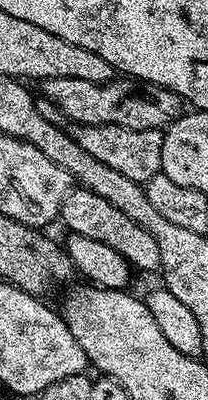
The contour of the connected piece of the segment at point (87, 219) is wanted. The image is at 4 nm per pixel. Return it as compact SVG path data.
M81 188L71 189L66 199L62 201L60 222L67 226L65 229L69 233L89 236L92 240L100 240L100 244L108 244L108 248L116 248L116 252L120 252L120 256L124 256L124 260L128 260L128 264L135 271L158 272L162 269L160 247L156 245L156 240L152 240L152 234L140 224L136 224L136 220L124 216L120 208L108 204L104 196L96 196L96 192Z

